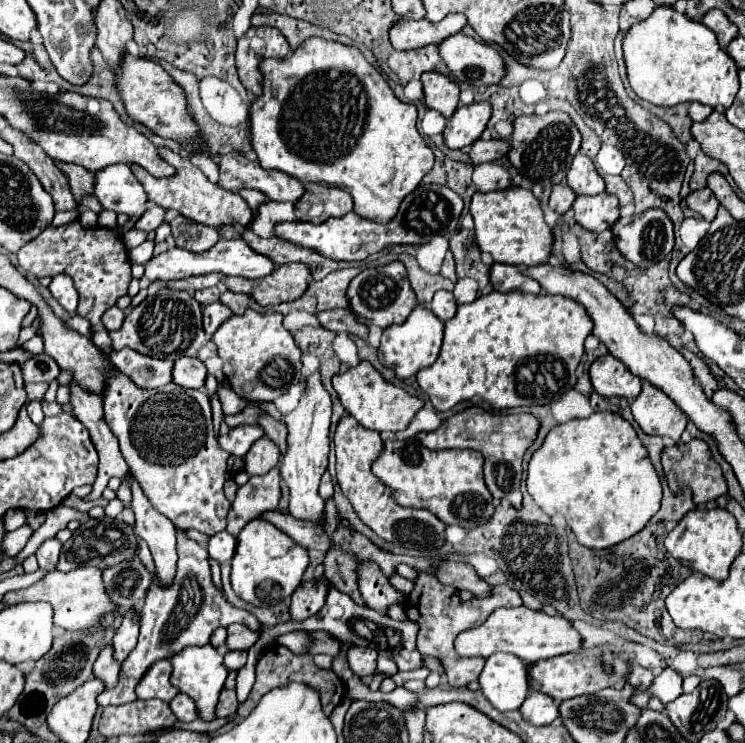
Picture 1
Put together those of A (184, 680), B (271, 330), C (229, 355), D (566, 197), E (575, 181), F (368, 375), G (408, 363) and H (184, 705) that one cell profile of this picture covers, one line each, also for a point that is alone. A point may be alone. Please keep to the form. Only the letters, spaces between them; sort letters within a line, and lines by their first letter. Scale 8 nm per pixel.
A
B C
D
E
F
G
H

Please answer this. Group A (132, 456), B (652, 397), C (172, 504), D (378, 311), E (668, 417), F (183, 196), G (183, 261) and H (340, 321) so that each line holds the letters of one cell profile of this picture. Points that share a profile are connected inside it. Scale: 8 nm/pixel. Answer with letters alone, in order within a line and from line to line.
A C
B E
D
F
G
H

